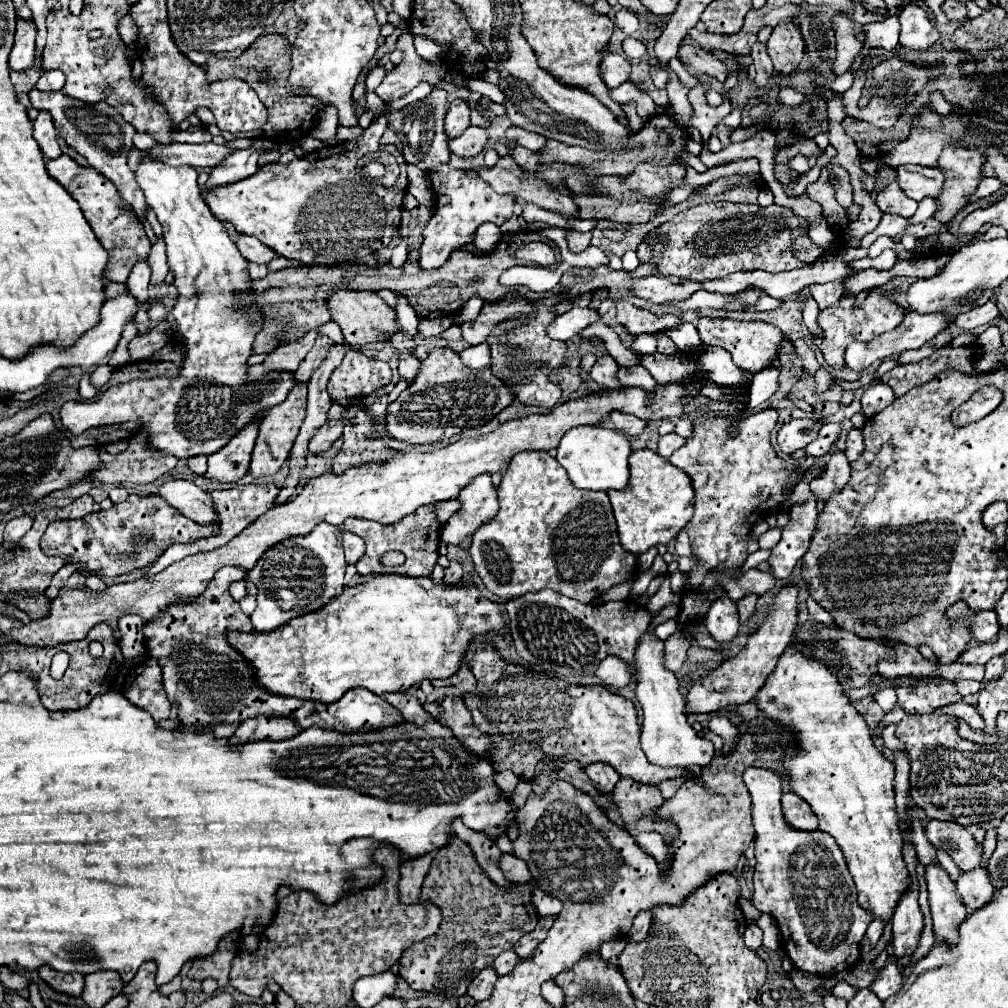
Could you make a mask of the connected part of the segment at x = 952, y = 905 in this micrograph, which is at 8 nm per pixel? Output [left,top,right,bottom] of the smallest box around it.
[926,864,966,946]

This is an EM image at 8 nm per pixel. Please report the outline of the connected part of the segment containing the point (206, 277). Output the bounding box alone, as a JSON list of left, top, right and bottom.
[60,156,296,460]

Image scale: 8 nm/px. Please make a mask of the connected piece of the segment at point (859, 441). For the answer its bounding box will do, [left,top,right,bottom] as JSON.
[844,428,864,462]

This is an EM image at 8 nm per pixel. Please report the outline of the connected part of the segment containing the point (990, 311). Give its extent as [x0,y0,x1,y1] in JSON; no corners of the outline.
[956,300,998,330]

